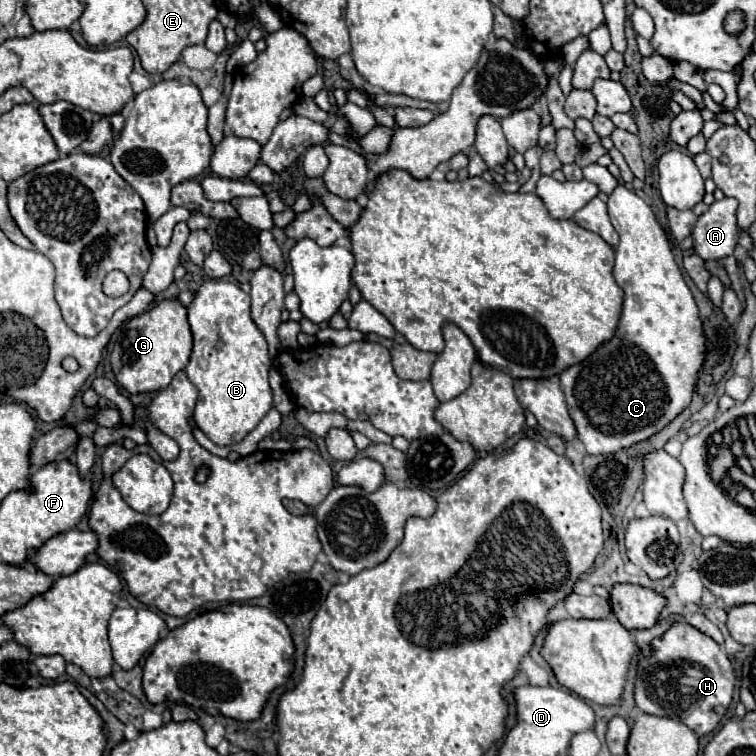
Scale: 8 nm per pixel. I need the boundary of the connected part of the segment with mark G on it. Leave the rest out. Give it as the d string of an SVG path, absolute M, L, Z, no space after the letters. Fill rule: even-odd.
M163 299L149 311L129 319L119 329L119 337L111 351L111 365L117 381L129 393L147 393L163 389L185 369L193 349L193 335L187 323L187 307L179 299Z

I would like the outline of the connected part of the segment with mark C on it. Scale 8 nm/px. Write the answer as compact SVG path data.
M617 185L609 195L607 209L611 223L621 237L615 249L613 267L613 277L625 293L621 319L609 341L601 343L583 363L571 365L559 375L571 419L577 427L577 437L591 455L627 449L667 427L691 403L695 393L695 375L699 375L699 367L703 367L703 351L707 349L703 347L703 323L699 323L699 309L695 307L695 299L675 263L667 235L657 223L649 203L625 185Z

